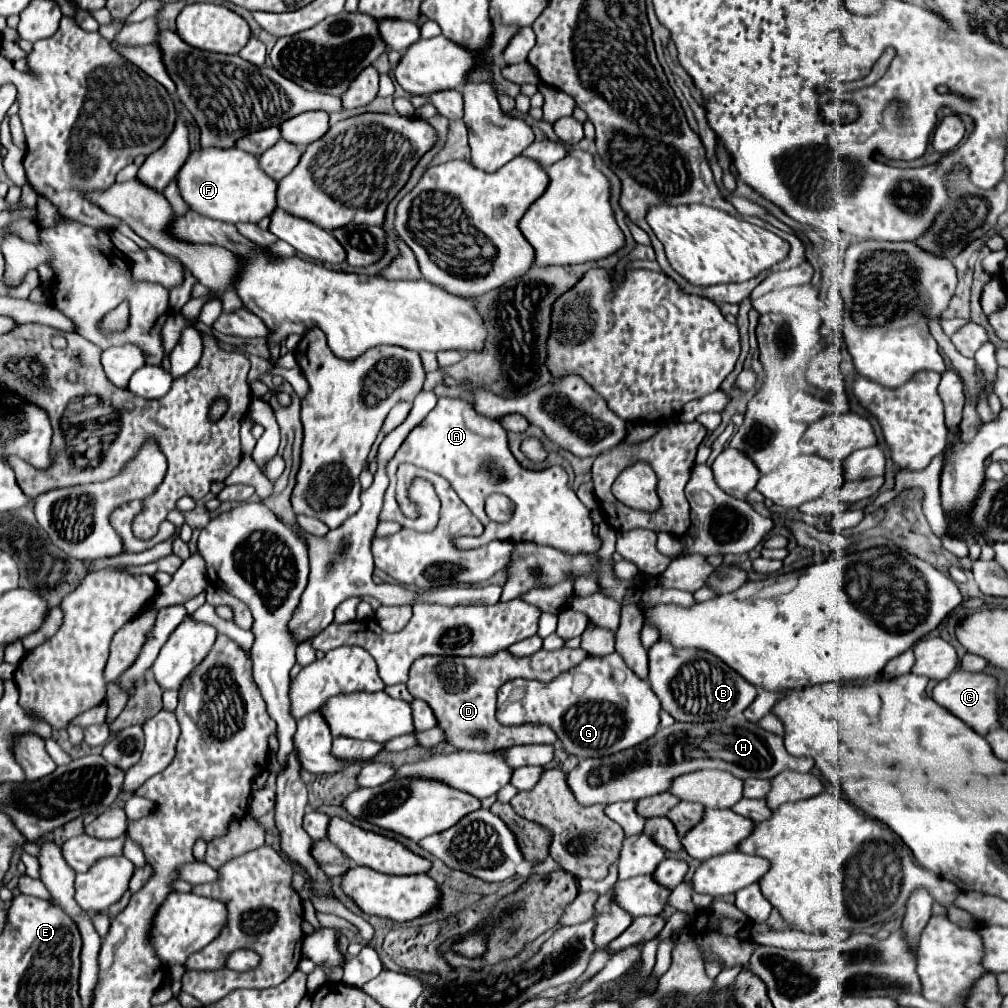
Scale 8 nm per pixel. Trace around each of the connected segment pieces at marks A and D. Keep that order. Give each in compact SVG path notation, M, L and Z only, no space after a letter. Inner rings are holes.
M438 398L436 408L424 418L424 424L418 424L410 432L408 440L386 464L390 486L384 492L380 520L396 520L406 526L406 516L400 512L395 498L396 468L402 462L412 462L446 478L454 492L460 496L460 500L484 524L484 544L492 540L508 540L514 544L518 544L520 540L538 542L554 546L568 556L588 554L600 548L600 538L596 534L596 524L590 518L590 510L568 486L568 474L564 472L564 468L552 466L542 472L522 468L506 444L506 430L502 428L500 420L480 416L468 400ZM494 492L512 498L512 502L516 504L516 510L506 524L490 522L484 514L484 500L488 498L488 494Z
M508 650L496 652L496 656L486 658L456 658L456 656L426 656L412 664L408 690L414 698L424 700L434 716L436 726L446 736L446 744L456 750L474 750L474 752L492 752L504 750L516 744L554 744L558 742L552 728L546 725L503 726L496 720L496 692L502 684L512 678L552 682L558 674L578 666L588 652L584 650L538 650L532 656L514 656Z

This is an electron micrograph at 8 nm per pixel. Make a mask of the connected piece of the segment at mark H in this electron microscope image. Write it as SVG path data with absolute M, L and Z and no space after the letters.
M742 714L728 720L716 720L716 722L702 722L702 724L684 724L674 722L668 728L658 728L654 736L644 740L644 744L638 744L636 748L626 748L624 752L616 752L610 756L600 758L584 758L580 764L568 774L568 784L580 804L612 804L620 800L640 800L648 798L660 792L668 792L670 784L676 776L690 774L704 768L718 768L734 774L740 780L746 778L774 778L782 770L796 770L796 772L810 772L814 766L812 758L796 758L790 756L784 748L782 736L776 736L768 730L764 730L760 724L748 722Z

